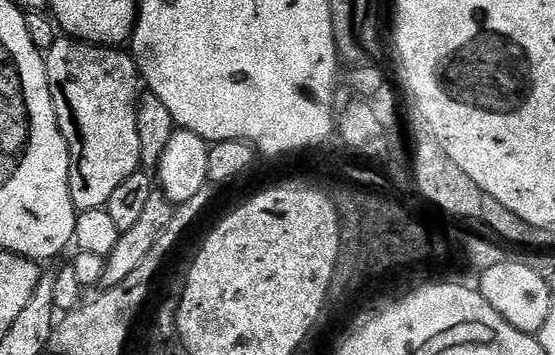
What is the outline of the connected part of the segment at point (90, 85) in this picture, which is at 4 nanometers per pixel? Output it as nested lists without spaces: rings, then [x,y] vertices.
[[[57,38],[44,58],[50,98],[70,154],[70,194],[80,212],[103,208],[117,186],[141,167],[136,110],[142,77],[123,47]]]

